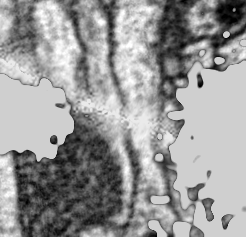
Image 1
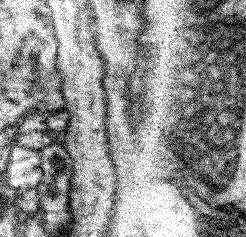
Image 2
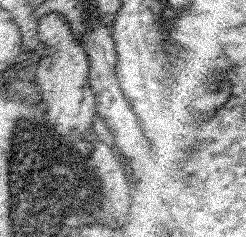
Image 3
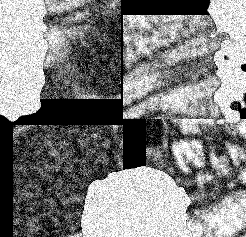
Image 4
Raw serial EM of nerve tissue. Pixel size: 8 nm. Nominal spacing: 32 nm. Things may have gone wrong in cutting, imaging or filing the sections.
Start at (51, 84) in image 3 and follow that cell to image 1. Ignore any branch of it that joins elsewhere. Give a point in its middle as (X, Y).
(55, 40)

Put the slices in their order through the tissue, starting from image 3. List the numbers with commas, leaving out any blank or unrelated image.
3, 1, 4, 2

